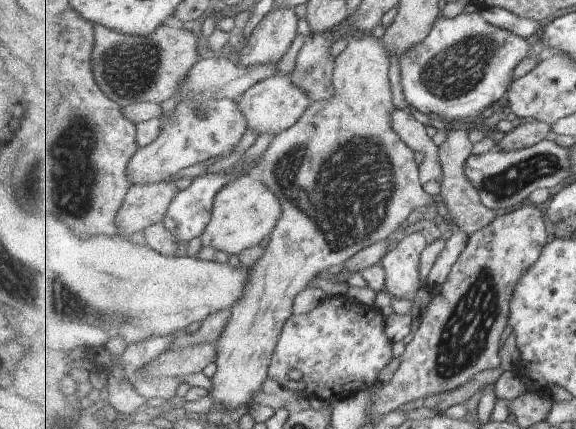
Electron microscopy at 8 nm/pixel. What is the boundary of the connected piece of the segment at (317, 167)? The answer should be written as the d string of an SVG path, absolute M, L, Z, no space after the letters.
M352 34L348 47L344 52L340 53L337 58L335 70L335 96L330 98L322 105L314 103L306 111L306 114L300 119L300 122L288 129L286 132L279 134L274 138L263 154L263 161L255 166L252 176L267 184L282 200L283 216L280 217L279 226L276 228L274 235L271 237L270 247L264 256L252 267L247 293L233 306L232 315L229 323L225 327L222 336L218 340L219 351L217 354L218 370L212 378L214 388L210 391L210 395L218 402L219 406L224 408L226 412L230 412L247 404L252 400L252 396L256 392L262 390L266 378L269 376L269 368L273 361L274 353L276 352L280 337L284 332L286 323L295 314L293 311L295 300L300 293L303 293L308 286L312 286L312 279L318 274L324 274L324 270L334 271L338 264L345 264L346 261L358 257L362 249L374 244L375 242L392 238L394 233L400 230L412 216L412 212L420 206L428 204L430 194L422 186L421 181L421 165L416 162L416 151L410 148L410 145L396 132L393 125L394 113L397 111L394 104L394 96L392 96L392 84L390 83L390 55L387 51L387 46L383 39L378 40L372 34Z

